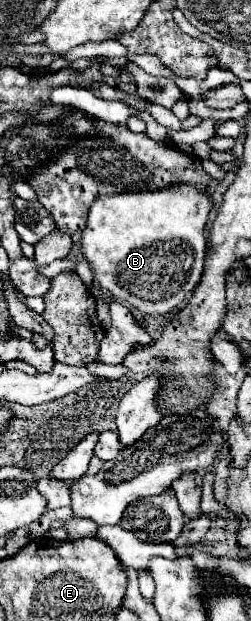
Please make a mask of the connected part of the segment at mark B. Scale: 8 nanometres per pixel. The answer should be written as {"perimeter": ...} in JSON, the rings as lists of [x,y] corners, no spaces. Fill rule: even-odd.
{"perimeter":[[[169,186],[167,190],[153,190],[153,192],[123,192],[123,194],[113,194],[113,196],[103,196],[97,198],[89,210],[89,220],[87,220],[87,228],[83,230],[83,258],[87,258],[87,262],[93,268],[93,276],[99,282],[101,290],[105,294],[109,294],[113,300],[125,304],[127,308],[135,308],[141,314],[151,314],[151,316],[163,316],[173,312],[175,308],[179,308],[195,290],[201,272],[203,272],[203,262],[205,262],[205,250],[207,250],[207,240],[205,240],[205,224],[209,220],[209,212],[213,208],[213,198],[209,192],[199,192],[193,186]]]}

